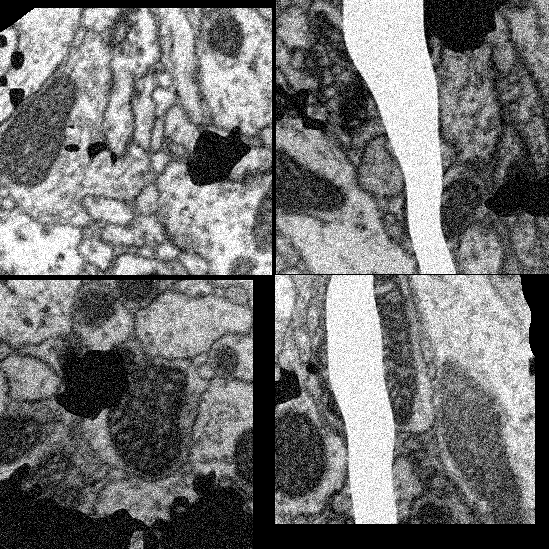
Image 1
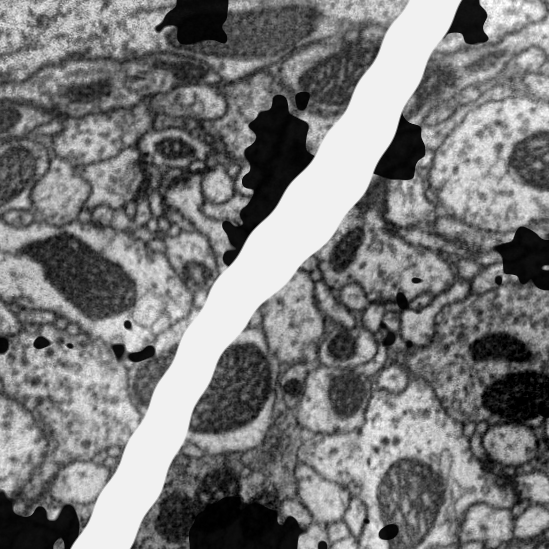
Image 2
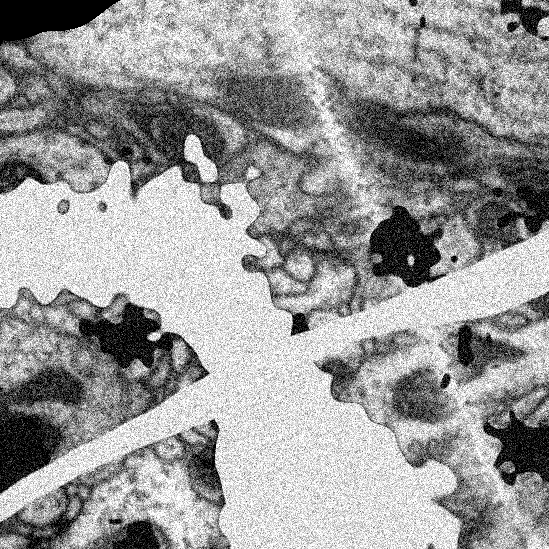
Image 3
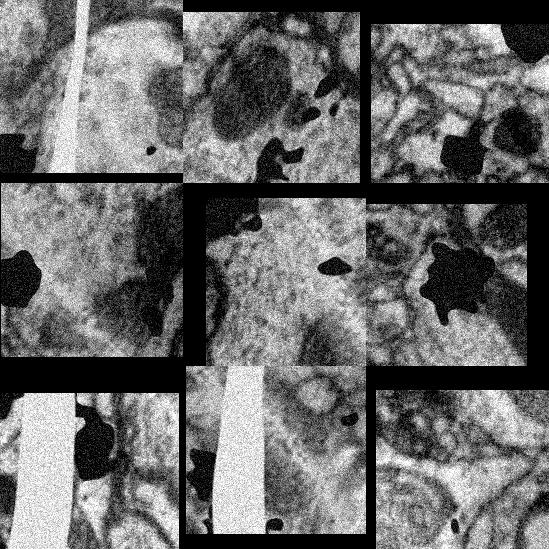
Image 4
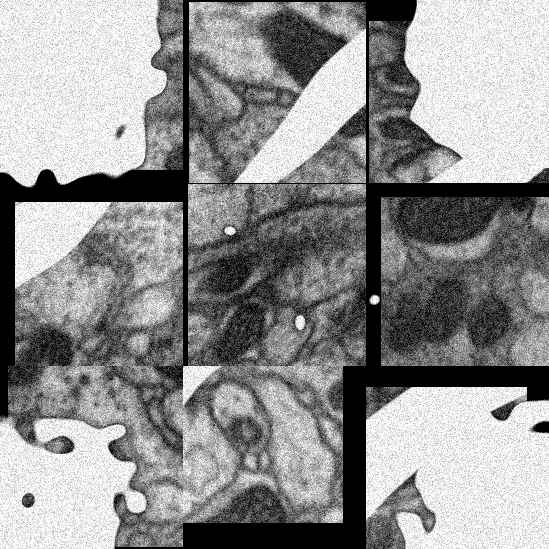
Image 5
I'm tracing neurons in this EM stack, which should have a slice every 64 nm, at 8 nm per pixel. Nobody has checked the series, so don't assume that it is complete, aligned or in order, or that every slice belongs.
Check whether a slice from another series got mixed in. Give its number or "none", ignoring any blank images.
4

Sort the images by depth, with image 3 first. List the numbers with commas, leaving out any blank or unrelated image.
3, 2, 5, 1

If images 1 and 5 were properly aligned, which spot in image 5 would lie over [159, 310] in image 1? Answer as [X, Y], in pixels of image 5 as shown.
[326, 476]

